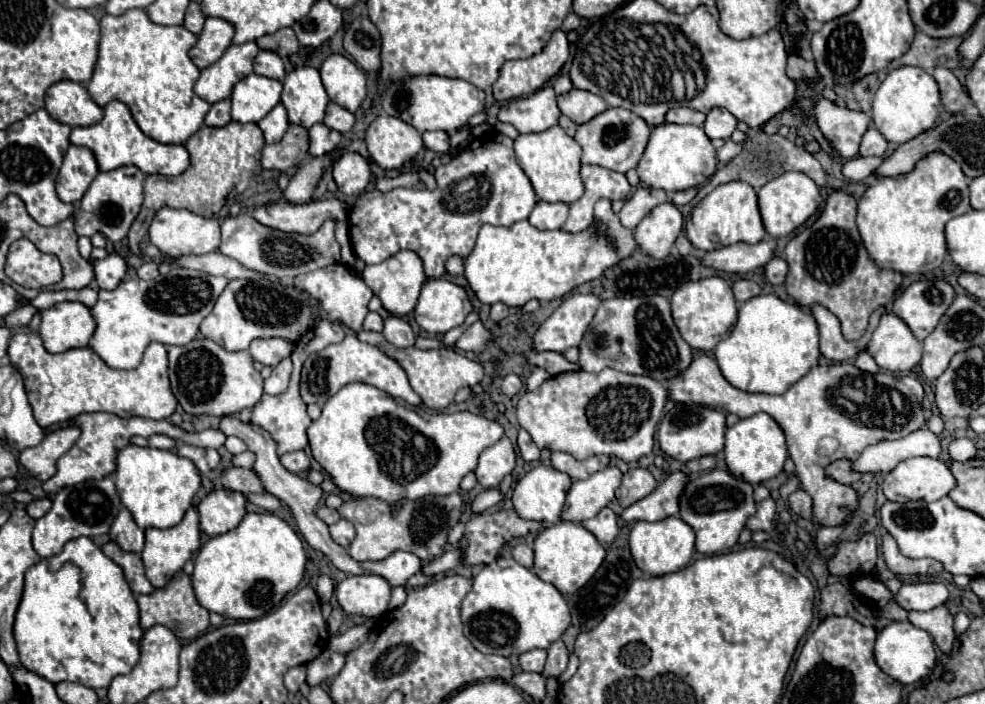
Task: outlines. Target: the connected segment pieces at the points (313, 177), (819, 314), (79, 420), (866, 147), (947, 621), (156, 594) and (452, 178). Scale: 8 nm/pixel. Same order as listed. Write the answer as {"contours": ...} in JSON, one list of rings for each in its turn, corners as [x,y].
{"contours":[[[[333,155],[329,157],[321,157],[321,159],[307,159],[297,173],[293,175],[293,179],[289,181],[289,187],[285,189],[285,199],[287,203],[293,205],[301,205],[301,203],[309,203],[311,195],[325,171],[325,167],[331,163]]],[[[813,305],[811,313],[819,325],[819,335],[821,335],[821,355],[829,361],[847,361],[853,359],[859,351],[865,349],[869,337],[863,335],[857,341],[847,341],[841,333],[841,323],[839,319],[825,309],[823,305]]],[[[83,413],[73,419],[73,425],[81,429],[81,437],[77,443],[57,459],[57,473],[43,483],[43,491],[53,495],[61,491],[63,487],[71,487],[89,479],[103,479],[113,473],[113,461],[117,457],[117,451],[129,445],[129,439],[133,435],[141,437],[151,437],[155,433],[163,433],[167,437],[173,437],[181,443],[189,445],[199,445],[199,447],[213,447],[219,449],[225,443],[225,435],[219,429],[205,429],[201,433],[189,433],[181,427],[171,425],[169,421],[153,421],[153,419],[143,419],[143,417],[129,417],[129,419],[119,419],[113,413]]],[[[869,125],[867,133],[863,135],[863,141],[861,141],[861,155],[863,155],[863,157],[881,155],[885,149],[887,149],[885,137],[883,137],[877,129],[873,129],[873,125]]],[[[945,605],[935,607],[931,611],[909,611],[907,617],[915,627],[921,627],[925,631],[929,631],[929,635],[933,637],[933,641],[937,643],[937,647],[941,651],[951,651],[953,641],[955,641],[955,631],[953,631],[953,615],[949,613],[949,609]]],[[[179,571],[163,589],[155,589],[149,595],[139,595],[137,597],[139,603],[139,611],[141,611],[141,627],[149,629],[153,625],[165,625],[169,627],[179,639],[195,639],[199,635],[203,635],[209,627],[209,611],[203,609],[195,595],[193,595],[193,587],[191,587],[191,579]]],[[[497,131],[485,133],[483,137],[477,137],[471,141],[471,145],[457,155],[453,161],[441,165],[435,171],[437,187],[433,191],[429,189],[409,189],[409,187],[395,187],[391,191],[377,191],[375,187],[361,193],[349,209],[349,237],[353,243],[355,255],[365,261],[367,265],[375,265],[385,261],[387,257],[395,255],[397,251],[411,249],[415,251],[425,267],[425,275],[431,279],[437,279],[445,275],[445,261],[453,255],[467,257],[473,247],[477,233],[481,225],[513,225],[517,221],[523,221],[529,217],[537,203],[537,195],[527,179],[527,175],[521,171],[513,141]]]]}

